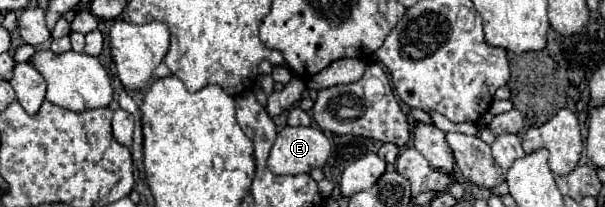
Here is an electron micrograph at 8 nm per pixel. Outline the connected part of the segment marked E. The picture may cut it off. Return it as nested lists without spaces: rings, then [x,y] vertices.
[[[285,126],[269,152],[267,166],[273,174],[303,174],[319,168],[331,156],[331,142],[319,128]]]

